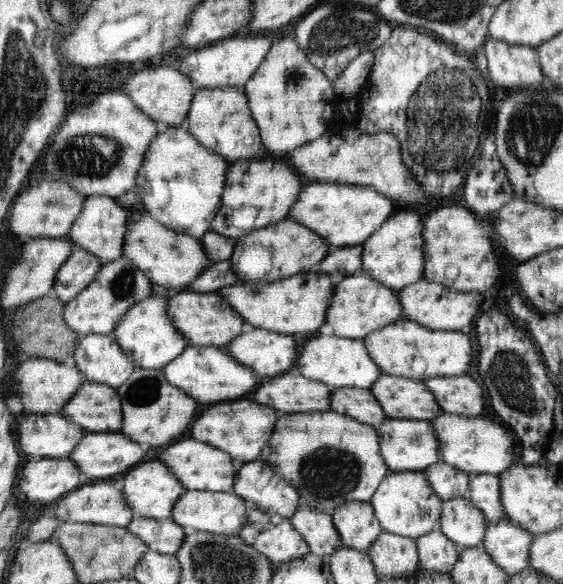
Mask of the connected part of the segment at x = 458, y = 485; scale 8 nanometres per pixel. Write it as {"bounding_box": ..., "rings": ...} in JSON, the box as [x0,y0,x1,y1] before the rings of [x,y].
{"bounding_box":[423,462,470,500],"rings":[[[444,462],[431,464],[423,470],[429,486],[441,498],[452,500],[467,497],[470,474]]]}

